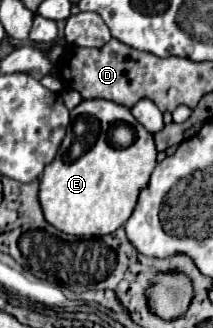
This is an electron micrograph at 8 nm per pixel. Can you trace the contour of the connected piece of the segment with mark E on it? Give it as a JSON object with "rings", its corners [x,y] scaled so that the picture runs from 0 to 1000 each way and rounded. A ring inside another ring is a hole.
{"rings":[[[399,305],[390,317],[333,335],[333,384],[305,415],[305,433],[286,439],[258,488],[211,506],[211,524],[192,537],[183,610],[202,628],[211,671],[305,713],[493,720],[493,713],[540,707],[615,659],[643,622],[653,585],[690,567],[728,500],[737,500],[737,451],[718,433],[718,409],[700,409],[624,360],[606,329],[512,311],[512,305]],[[568,384],[577,390],[596,384],[615,396],[606,427],[540,421],[540,396]]]}

